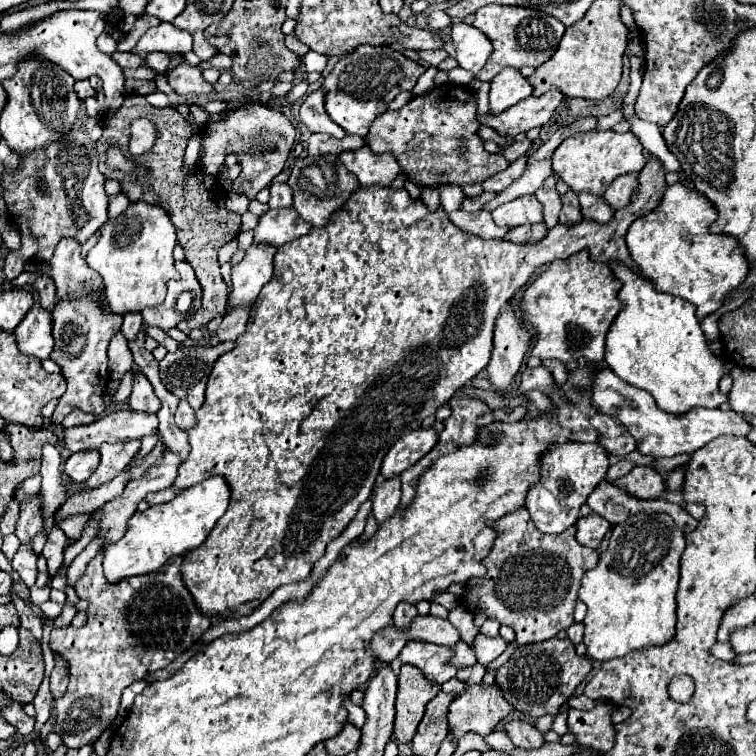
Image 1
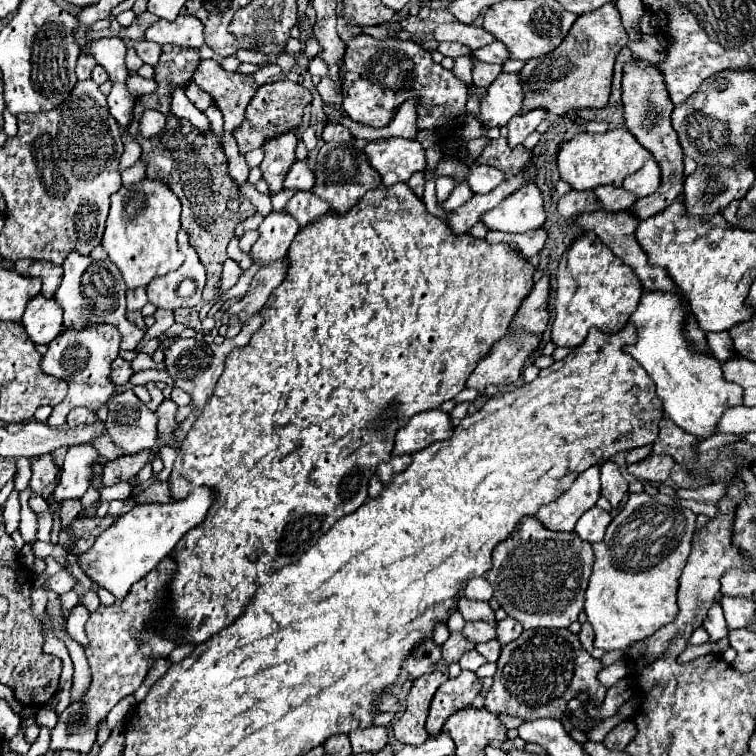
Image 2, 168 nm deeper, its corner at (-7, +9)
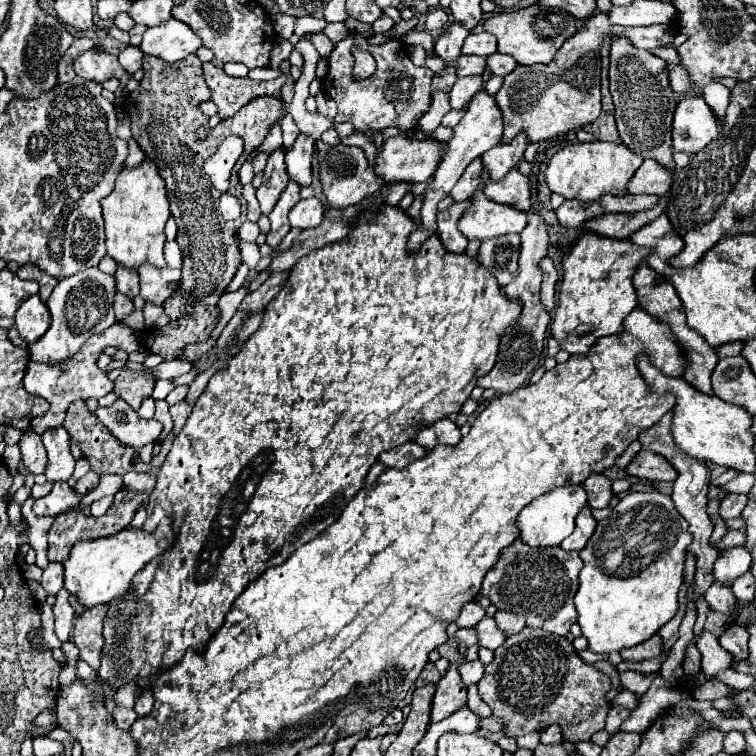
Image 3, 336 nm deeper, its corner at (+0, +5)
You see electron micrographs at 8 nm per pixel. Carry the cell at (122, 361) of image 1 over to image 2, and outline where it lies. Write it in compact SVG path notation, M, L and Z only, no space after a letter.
M70 253L64 261L64 279L54 295L64 309L64 329L84 329L90 323L114 323L122 333L122 349L134 349L146 335L146 329L138 329L126 319L126 283L112 261L94 261L80 253Z

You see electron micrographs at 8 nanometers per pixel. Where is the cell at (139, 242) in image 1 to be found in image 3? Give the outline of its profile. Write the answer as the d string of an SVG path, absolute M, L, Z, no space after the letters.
M145 159L135 169L123 169L115 181L115 189L103 201L107 255L111 255L117 265L137 271L143 263L155 267L165 265L163 245L165 245L165 223L171 217L165 181L159 177L155 163Z

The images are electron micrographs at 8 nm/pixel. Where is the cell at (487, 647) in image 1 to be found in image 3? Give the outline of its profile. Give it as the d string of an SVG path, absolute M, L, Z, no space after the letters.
M497 611L495 613L495 621L497 621L497 627L507 637L519 633L525 627L525 617L523 615L513 615L513 613L507 613L507 611Z

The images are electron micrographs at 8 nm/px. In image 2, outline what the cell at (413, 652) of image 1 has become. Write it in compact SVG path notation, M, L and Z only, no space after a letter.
M450 633L448 641L442 647L442 657L444 657L444 665L450 665L454 661L458 661L462 657L462 653L476 649L476 643L470 641L468 637L464 637L462 633Z

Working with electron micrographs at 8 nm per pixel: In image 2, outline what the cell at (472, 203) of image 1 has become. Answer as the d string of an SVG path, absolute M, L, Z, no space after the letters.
M460 183L458 187L454 187L454 191L448 195L448 199L444 201L444 203L440 203L440 207L442 209L446 209L446 211L454 211L454 209L458 209L466 199L470 199L474 193L470 191L470 187L466 185L466 183Z

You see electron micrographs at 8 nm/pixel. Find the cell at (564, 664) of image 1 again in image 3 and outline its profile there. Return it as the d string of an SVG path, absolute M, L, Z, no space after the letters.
M525 627L521 633L507 637L505 643L495 649L495 659L485 667L485 675L481 677L477 687L481 699L491 707L493 717L503 721L507 737L527 735L531 731L541 731L557 723L563 729L565 741L569 743L589 741L593 733L605 727L605 717L611 707L611 703L607 703L605 699L605 693L611 689L609 675L595 669L595 665L585 663L575 653L567 637L559 637L543 629L531 629L531 627Z

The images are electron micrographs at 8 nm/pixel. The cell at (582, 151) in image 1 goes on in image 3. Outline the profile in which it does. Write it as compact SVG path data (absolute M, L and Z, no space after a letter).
M607 141L573 143L551 157L549 167L545 171L545 181L553 193L563 195L565 199L597 201L605 193L627 195L627 183L641 163L643 159L629 151L625 145Z

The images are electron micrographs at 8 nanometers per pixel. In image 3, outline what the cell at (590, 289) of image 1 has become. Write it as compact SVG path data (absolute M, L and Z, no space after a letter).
M583 233L571 251L563 259L563 279L559 289L559 303L551 323L551 337L557 339L563 351L567 353L585 353L597 337L615 335L623 331L623 319L637 307L637 295L633 287L635 267L645 261L647 249L639 249L629 239L609 239L597 233Z

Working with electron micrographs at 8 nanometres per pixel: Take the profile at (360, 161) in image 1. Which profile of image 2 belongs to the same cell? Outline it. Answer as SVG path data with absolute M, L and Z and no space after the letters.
M390 137L370 143L364 149L370 165L380 173L386 187L408 181L414 173L426 169L426 153L414 139Z

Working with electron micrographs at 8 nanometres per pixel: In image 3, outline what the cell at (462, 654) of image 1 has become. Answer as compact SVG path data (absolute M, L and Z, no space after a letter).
M475 659L475 661L467 661L467 663L459 665L461 679L463 679L463 683L465 683L467 687L469 687L471 683L477 683L477 681L483 677L483 671L485 671L485 667L483 667L483 663L481 663L479 659Z

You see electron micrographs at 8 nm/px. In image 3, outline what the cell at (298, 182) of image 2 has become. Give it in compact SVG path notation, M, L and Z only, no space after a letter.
M299 135L295 145L285 151L285 165L289 179L299 185L311 185L311 157L313 157L313 139Z

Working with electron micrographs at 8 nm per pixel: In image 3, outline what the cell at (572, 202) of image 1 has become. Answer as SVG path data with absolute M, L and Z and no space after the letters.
M571 199L571 201L565 201L559 209L555 209L555 213L557 213L557 219L563 227L579 227L581 223L601 215L603 209L595 201L585 203L579 199Z

